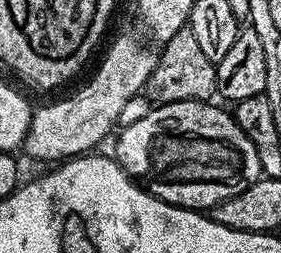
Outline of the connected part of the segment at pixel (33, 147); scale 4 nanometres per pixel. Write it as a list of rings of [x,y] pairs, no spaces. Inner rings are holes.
[[[121,36],[114,40],[108,48],[97,72],[91,80],[71,96],[53,102],[41,108],[36,107],[31,116],[30,128],[24,142],[24,151],[35,160],[47,160],[55,164],[60,161],[70,160],[74,157],[96,149],[96,146],[119,122],[119,116],[125,108],[125,103],[134,95],[140,93],[147,85],[148,78],[156,67],[158,55],[145,46],[137,44],[133,36]]]

